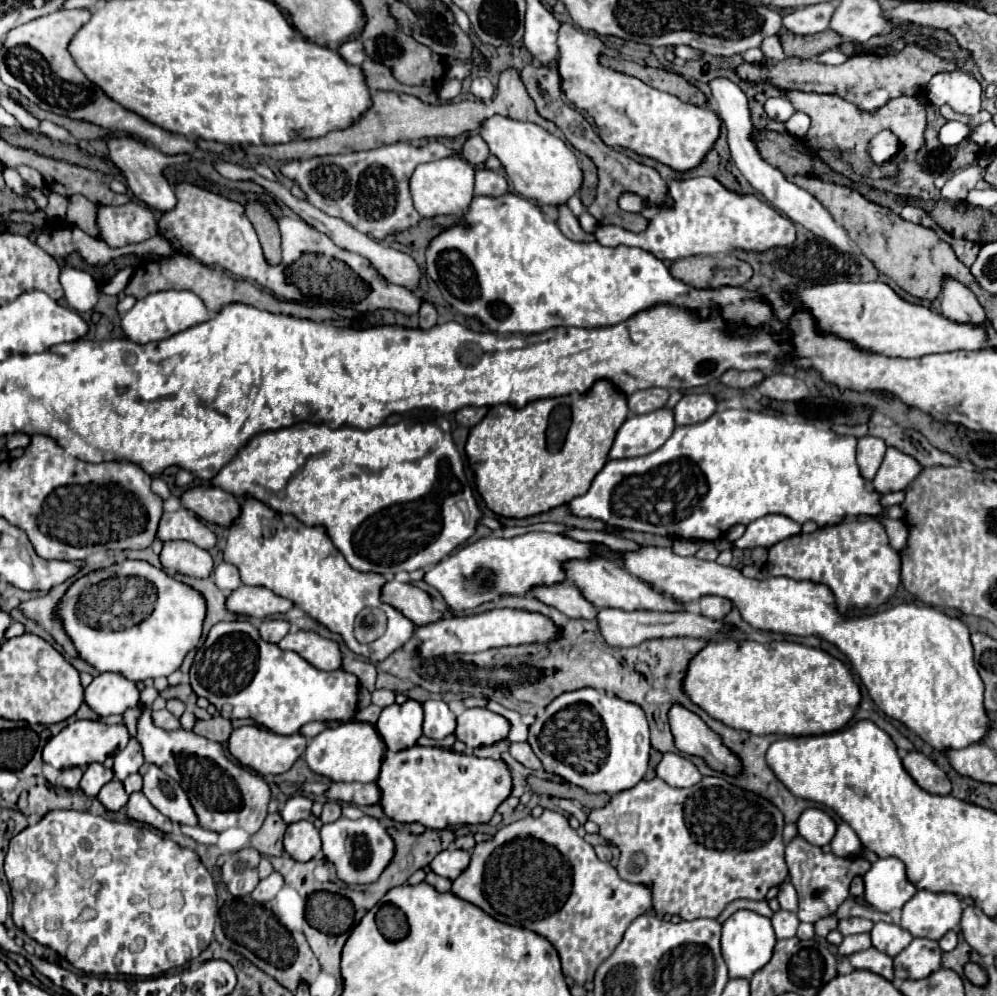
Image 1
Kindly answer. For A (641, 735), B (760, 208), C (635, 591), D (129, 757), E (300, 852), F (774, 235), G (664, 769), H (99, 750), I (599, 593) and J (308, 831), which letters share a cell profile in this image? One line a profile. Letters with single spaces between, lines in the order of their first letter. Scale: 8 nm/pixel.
A
B F
C I
D
E J
G
H

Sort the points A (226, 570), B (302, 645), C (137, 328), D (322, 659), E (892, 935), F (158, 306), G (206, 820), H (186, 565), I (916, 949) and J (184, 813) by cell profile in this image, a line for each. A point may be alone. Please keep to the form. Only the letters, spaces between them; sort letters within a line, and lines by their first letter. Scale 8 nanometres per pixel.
A
B D
C F
E
G
H
I
J

